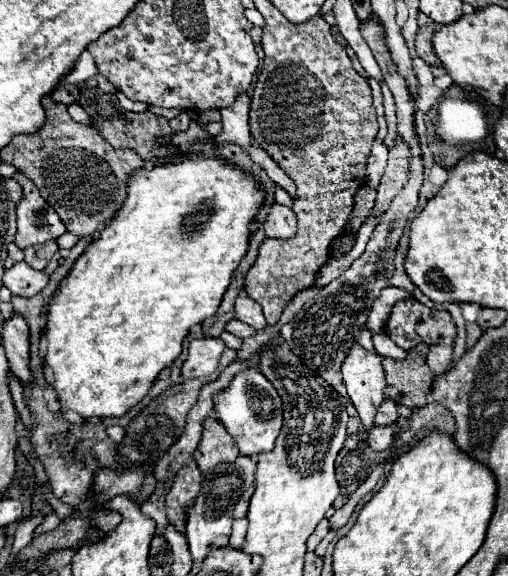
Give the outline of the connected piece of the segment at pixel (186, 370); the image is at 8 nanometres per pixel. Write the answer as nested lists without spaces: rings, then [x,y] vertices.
[[[194,339],[188,347],[188,359],[182,365],[182,377],[206,377],[218,367],[220,355],[224,351],[222,339]]]

